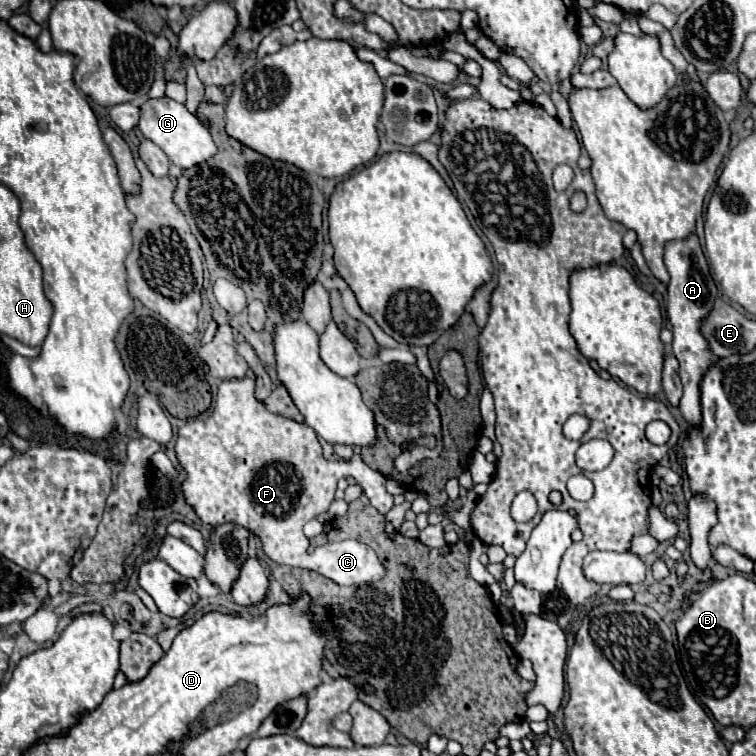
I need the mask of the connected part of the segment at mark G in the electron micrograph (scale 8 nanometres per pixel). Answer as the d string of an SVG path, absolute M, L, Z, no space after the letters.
M164 96L164 98L144 98L140 106L140 132L144 138L152 140L156 146L160 146L166 156L182 170L192 168L194 164L200 164L202 160L208 160L216 152L216 144L210 136L210 132L202 126L202 122L180 102Z

